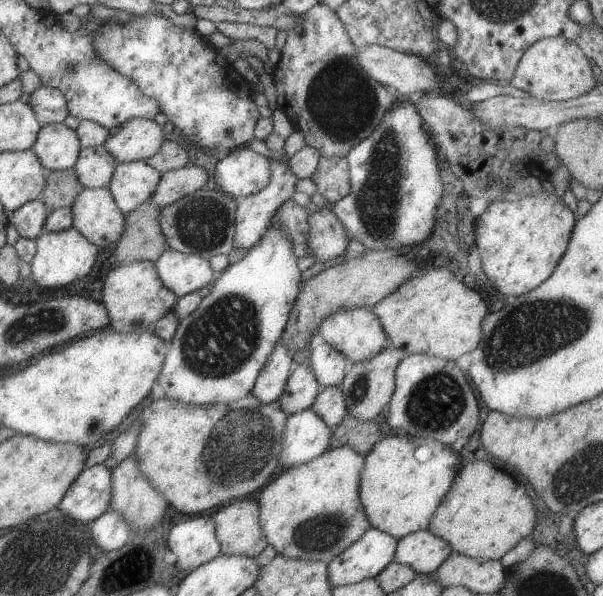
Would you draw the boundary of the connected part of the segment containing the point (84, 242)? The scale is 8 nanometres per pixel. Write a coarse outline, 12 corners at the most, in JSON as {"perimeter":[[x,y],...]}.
{"perimeter":[[75,227],[35,239],[31,277],[59,289],[101,251]]}

